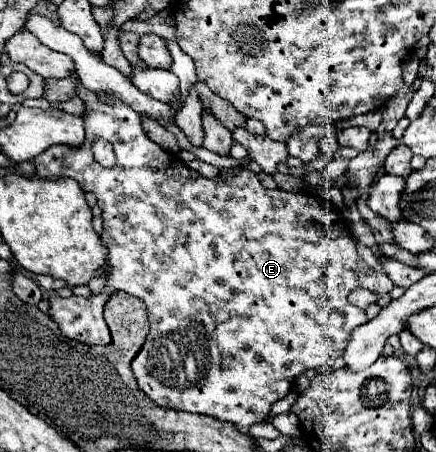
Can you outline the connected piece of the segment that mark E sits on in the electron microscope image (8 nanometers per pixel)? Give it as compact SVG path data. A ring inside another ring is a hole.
M83 84L75 86L75 94L83 100L85 104L85 142L79 150L71 150L69 146L51 146L47 148L43 154L39 154L33 162L37 168L37 176L39 178L73 178L79 182L79 186L85 192L93 192L97 196L97 206L103 210L103 232L101 232L101 240L107 246L109 252L109 264L111 264L111 272L107 276L107 284L105 290L97 296L81 298L81 296L71 296L71 298L61 298L55 296L49 300L51 310L49 316L59 324L61 332L69 338L75 338L79 342L87 342L87 344L109 344L111 336L109 336L109 328L103 320L103 308L109 302L109 296L123 290L139 300L145 302L147 306L147 316L149 316L149 334L145 338L143 348L137 352L137 356L131 362L131 370L137 378L137 384L141 388L141 392L153 400L157 406L163 408L173 408L173 410L183 410L183 412L195 412L195 414L205 414L223 422L231 422L237 426L237 430L241 434L249 434L251 424L255 422L263 422L269 418L271 406L281 400L283 396L289 394L293 380L309 370L309 368L331 368L333 362L343 356L347 342L351 338L351 332L367 322L367 316L361 308L349 304L347 296L359 286L357 284L357 276L367 270L369 266L365 264L365 260L359 256L353 234L349 232L349 226L345 222L345 218L335 212L333 208L325 206L325 202L321 202L319 198L315 198L313 194L303 194L303 192L287 192L287 190L267 190L263 188L263 184L259 182L257 174L251 170L239 170L237 174L233 174L233 178L229 182L225 182L221 178L221 172L213 178L205 178L201 174L197 174L195 170L189 170L179 158L175 158L175 154L163 150L161 146L157 146L155 142L151 142L143 128L141 128L141 116L135 114L129 106L123 106L123 102L119 102L119 98L115 98L113 94L107 94L109 100L99 98L97 92L87 90ZM95 140L109 140L115 156L117 156L117 166L115 168L103 168L99 162L95 162L93 158L93 150L91 150L91 142Z

